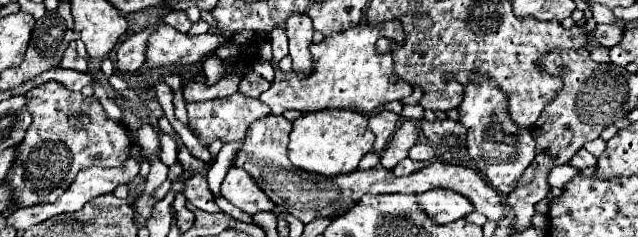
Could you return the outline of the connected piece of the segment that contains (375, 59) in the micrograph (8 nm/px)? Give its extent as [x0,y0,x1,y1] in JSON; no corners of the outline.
[259,21,411,116]

